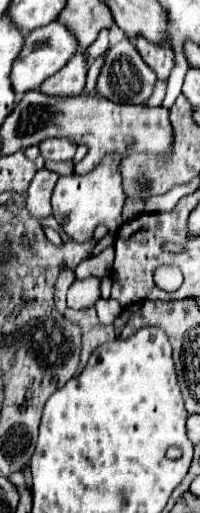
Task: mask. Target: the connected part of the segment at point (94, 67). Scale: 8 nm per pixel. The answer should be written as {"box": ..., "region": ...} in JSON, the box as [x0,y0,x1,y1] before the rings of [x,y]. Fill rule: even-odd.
{"box":[82,54,104,94],"region":[[[102,54],[102,56],[98,56],[96,60],[93,60],[91,63],[89,63],[86,84],[82,94],[94,93],[96,78],[98,78],[98,74],[100,74],[100,68],[102,68],[102,64],[104,64],[104,54]]]}

